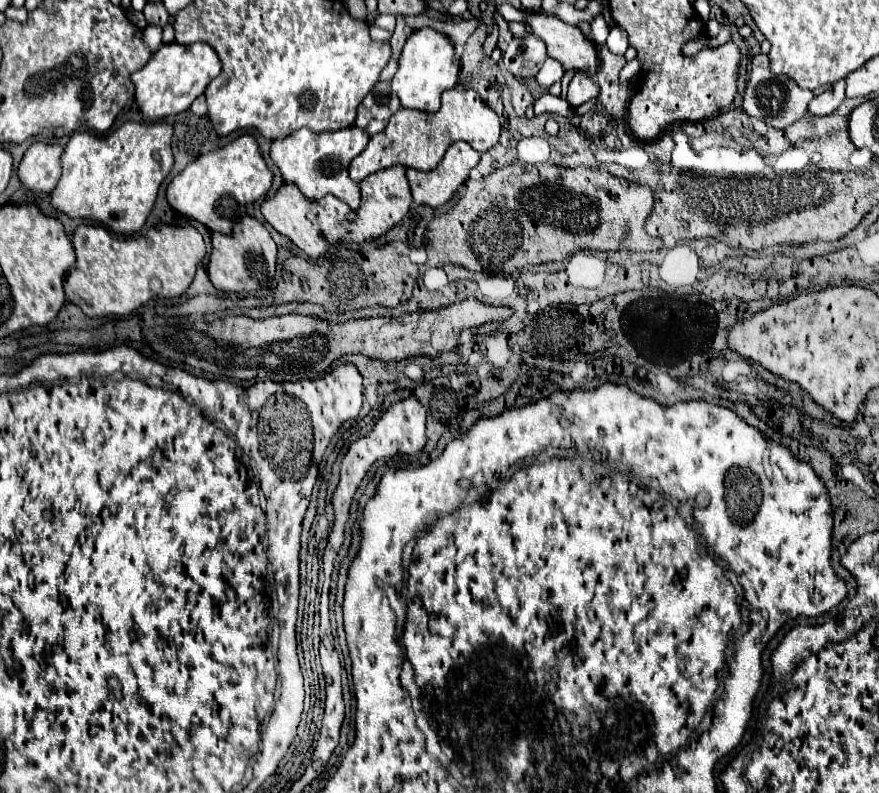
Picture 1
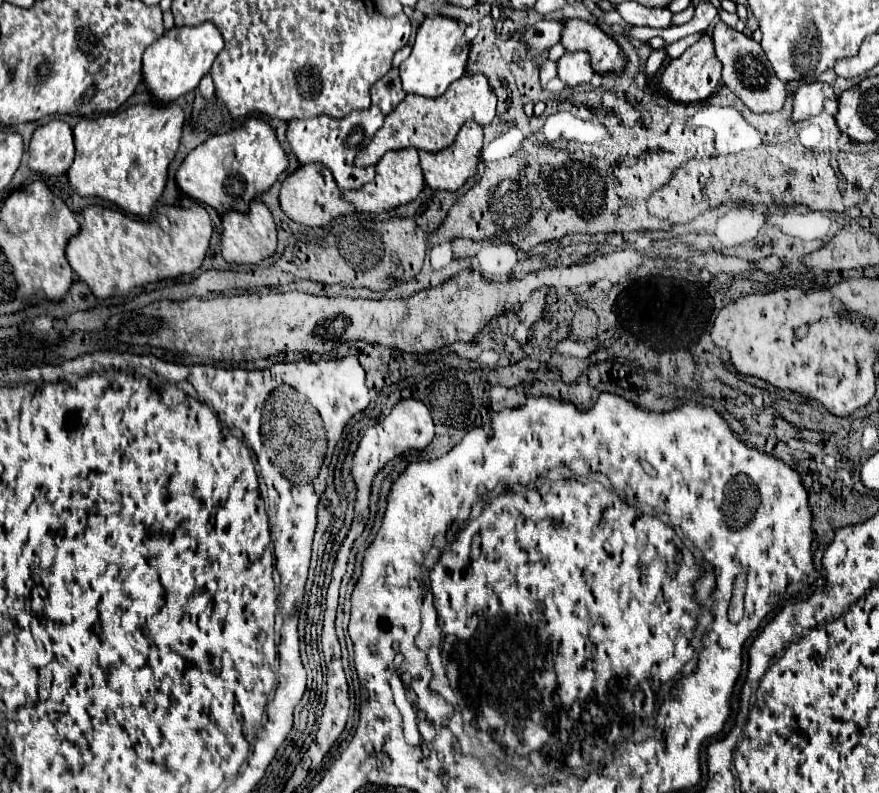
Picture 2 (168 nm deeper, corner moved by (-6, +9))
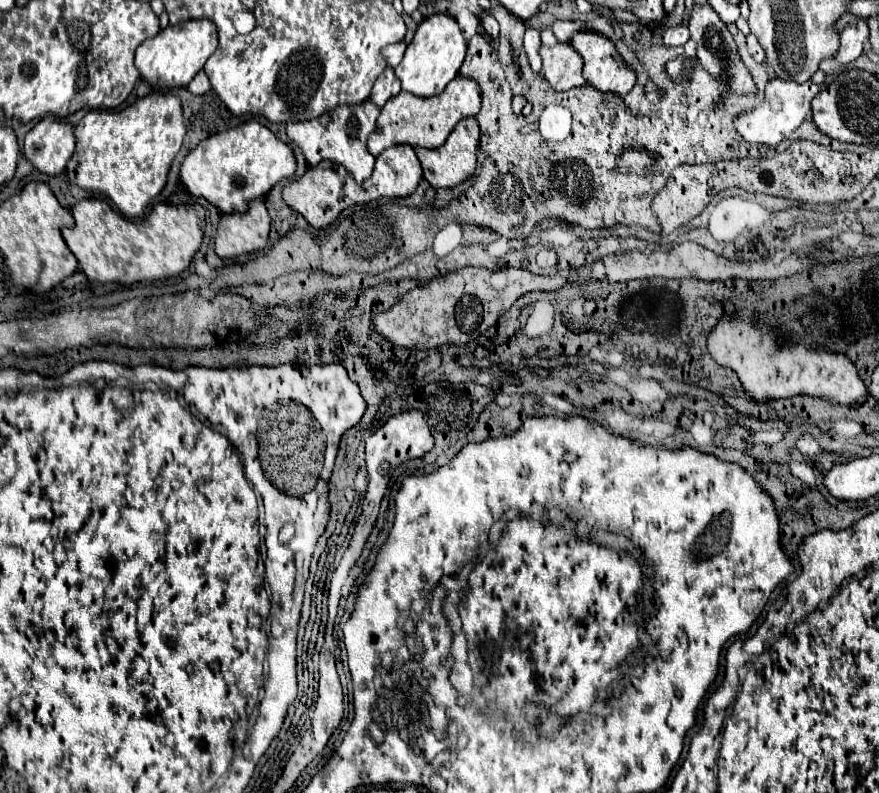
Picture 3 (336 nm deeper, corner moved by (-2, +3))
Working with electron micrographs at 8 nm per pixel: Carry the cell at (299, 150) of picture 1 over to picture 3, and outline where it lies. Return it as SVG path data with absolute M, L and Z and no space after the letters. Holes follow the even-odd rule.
M364 100L354 106L336 106L334 110L330 110L330 114L322 114L322 118L288 122L286 134L292 142L296 142L302 148L308 160L308 166L318 166L322 160L330 160L346 166L358 182L364 182L370 178L374 170L374 156L368 152L366 140L370 132L376 128L378 114L380 114L380 108L374 106L374 102L370 100Z

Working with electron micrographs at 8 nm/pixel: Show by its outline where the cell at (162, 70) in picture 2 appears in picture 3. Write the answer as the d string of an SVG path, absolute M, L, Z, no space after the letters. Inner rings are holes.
M208 18L186 20L176 26L160 30L154 38L148 38L138 46L134 64L140 70L140 76L158 88L182 88L204 68L210 54L218 48L216 24Z

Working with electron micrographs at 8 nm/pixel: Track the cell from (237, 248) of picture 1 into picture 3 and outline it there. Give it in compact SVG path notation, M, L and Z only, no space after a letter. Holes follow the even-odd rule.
M254 200L244 214L222 214L216 232L216 254L236 258L246 252L262 250L268 242L270 216L264 200Z

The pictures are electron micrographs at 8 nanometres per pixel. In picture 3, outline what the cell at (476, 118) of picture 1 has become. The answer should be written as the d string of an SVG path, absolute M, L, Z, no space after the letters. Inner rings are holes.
M458 76L444 88L442 94L430 98L420 98L402 90L396 98L390 98L390 102L382 106L382 112L376 122L376 130L368 138L368 150L374 156L378 156L380 152L396 144L440 148L462 118L476 116L478 112L480 112L480 90L472 78Z

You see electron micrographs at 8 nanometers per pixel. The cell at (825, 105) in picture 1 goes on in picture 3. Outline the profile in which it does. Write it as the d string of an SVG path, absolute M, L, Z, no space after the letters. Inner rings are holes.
M774 76L766 84L762 104L748 110L748 112L738 114L734 118L734 128L736 128L738 136L746 142L778 146L810 116L810 102L818 92L820 92L820 86L814 84L812 80L798 84L798 82L792 82L792 80L782 80L782 78Z

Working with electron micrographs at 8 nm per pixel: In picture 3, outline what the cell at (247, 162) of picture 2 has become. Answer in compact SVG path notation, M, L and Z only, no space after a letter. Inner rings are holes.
M248 120L236 128L218 132L202 140L182 162L180 178L188 192L196 198L206 198L220 212L246 212L248 202L264 198L272 186L296 172L296 156L292 148L278 140L258 120Z

